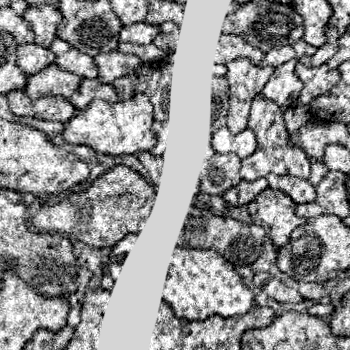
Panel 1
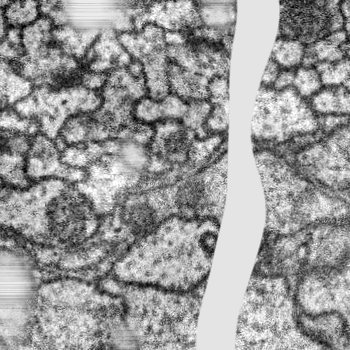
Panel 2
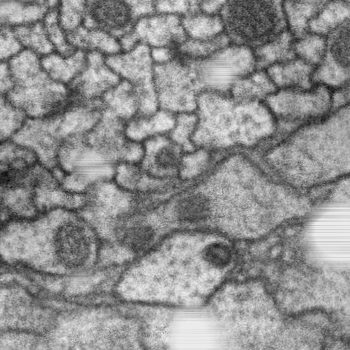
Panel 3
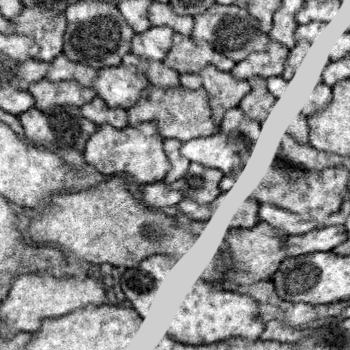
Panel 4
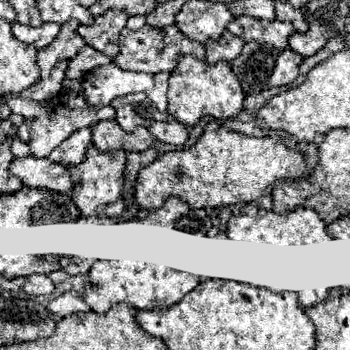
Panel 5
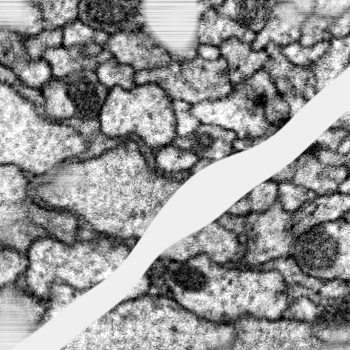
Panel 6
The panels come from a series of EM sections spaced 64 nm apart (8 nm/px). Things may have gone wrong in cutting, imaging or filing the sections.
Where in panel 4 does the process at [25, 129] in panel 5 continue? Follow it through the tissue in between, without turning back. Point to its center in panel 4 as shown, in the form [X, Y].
[315, 196]

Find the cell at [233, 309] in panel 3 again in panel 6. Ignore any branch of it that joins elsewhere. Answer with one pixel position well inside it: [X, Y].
[153, 335]

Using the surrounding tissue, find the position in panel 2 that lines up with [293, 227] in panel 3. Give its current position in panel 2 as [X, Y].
[326, 227]

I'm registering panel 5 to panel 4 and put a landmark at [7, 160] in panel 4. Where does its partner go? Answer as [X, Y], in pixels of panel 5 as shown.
[317, 98]

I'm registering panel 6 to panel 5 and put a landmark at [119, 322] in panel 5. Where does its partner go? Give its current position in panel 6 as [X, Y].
[257, 330]

